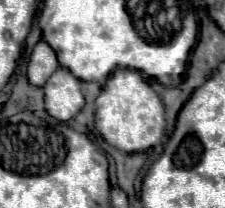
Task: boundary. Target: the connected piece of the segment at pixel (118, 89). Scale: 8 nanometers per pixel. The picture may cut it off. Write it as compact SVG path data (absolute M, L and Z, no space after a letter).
M116 69L96 99L96 129L120 151L146 151L164 137L164 103L136 69Z

